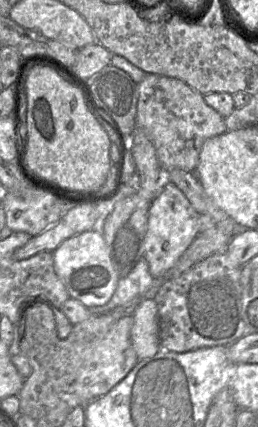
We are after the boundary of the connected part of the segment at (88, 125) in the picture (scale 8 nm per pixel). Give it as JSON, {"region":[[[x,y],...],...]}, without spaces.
{"region":[[[34,66],[27,74],[26,93],[28,144],[25,163],[28,169],[43,180],[70,191],[86,194],[104,191],[113,175],[117,138],[110,130],[104,129],[88,111],[82,92],[52,68]]]}

